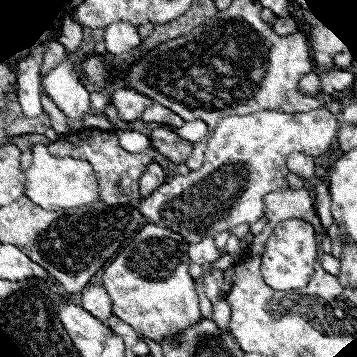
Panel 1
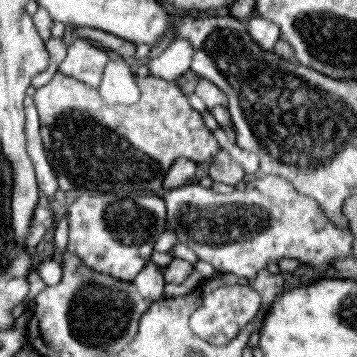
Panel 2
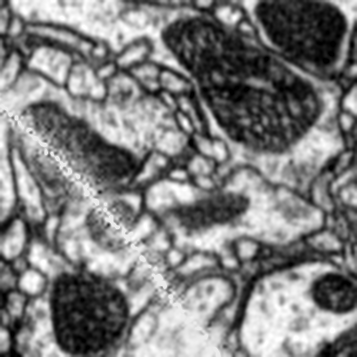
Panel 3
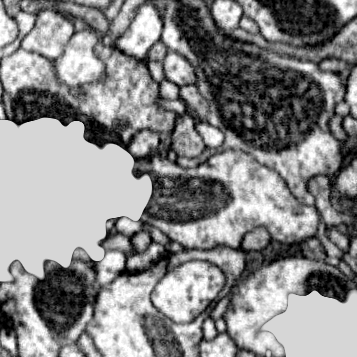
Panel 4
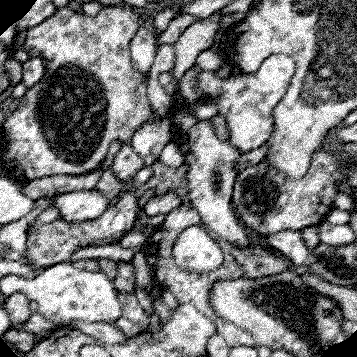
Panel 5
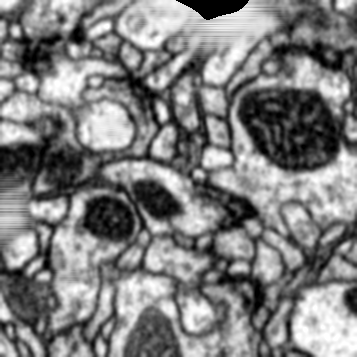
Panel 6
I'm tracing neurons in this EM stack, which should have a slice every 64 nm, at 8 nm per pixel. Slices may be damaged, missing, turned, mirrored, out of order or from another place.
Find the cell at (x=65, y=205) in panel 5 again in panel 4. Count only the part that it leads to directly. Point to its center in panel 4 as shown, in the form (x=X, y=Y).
(x=228, y=13)

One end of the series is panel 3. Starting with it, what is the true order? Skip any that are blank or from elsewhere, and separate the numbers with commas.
3, 2, 4, 1, 6, 5

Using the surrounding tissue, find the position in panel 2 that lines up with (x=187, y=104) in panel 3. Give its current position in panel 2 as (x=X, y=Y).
(x=219, y=114)

